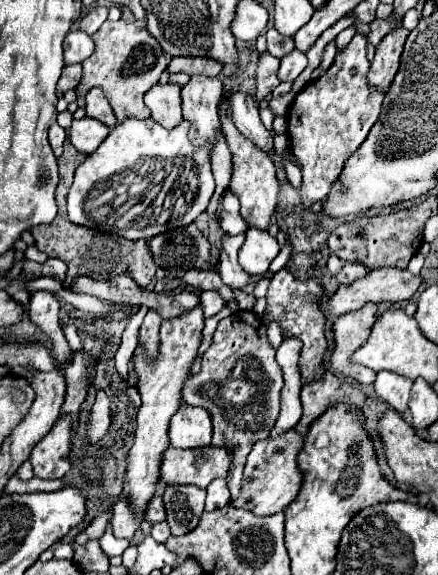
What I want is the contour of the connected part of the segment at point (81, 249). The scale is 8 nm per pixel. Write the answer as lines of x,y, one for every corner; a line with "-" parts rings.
65,141
65,151
57,159
59,161
59,177
61,177
59,187
57,187
59,213
57,213
57,217
51,225
39,225
31,231
33,237
35,237
37,249
47,253
49,257
57,257
57,259
67,263
65,287
69,287
79,275
85,275
85,277
91,277
91,279
107,279
111,275
129,275
139,287
145,289
153,281
155,271
157,271
157,265
153,263
147,241
143,241
143,239
129,241
129,239
115,237
115,235
107,233
107,247
91,247
97,239
97,231
87,229
87,227
79,227
79,225
71,223
69,217
67,217
67,193
69,193
69,187
73,183
73,173
85,161
85,157
87,155
81,155
79,151
75,151
75,147
69,141

